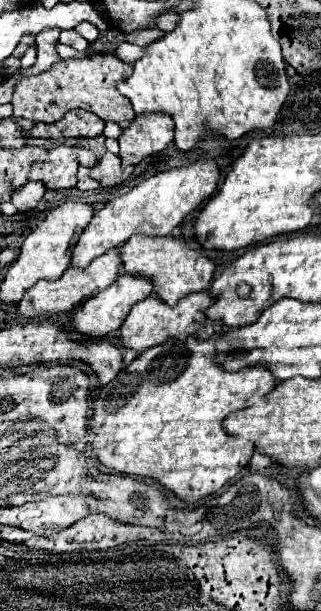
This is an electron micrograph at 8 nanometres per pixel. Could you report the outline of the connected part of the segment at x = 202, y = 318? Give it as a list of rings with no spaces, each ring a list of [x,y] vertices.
[[[196,292],[186,298],[182,298],[176,306],[168,306],[164,300],[160,300],[156,294],[140,300],[120,326],[120,338],[124,340],[124,346],[132,348],[134,352],[144,352],[150,346],[162,344],[168,338],[186,338],[186,336],[196,336],[196,338],[206,338],[216,332],[214,322],[204,314],[204,310],[214,302],[210,292]]]

